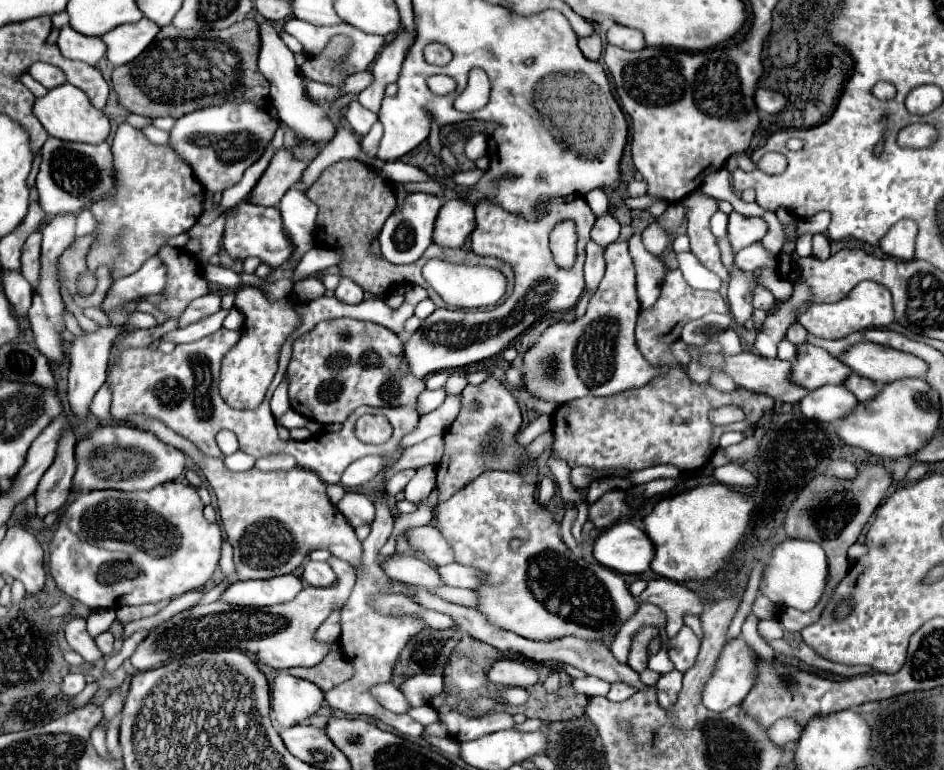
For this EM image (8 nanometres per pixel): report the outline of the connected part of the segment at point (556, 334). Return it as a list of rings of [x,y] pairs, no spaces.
[[[613,242],[605,250],[607,270],[581,320],[557,322],[547,328],[535,346],[523,356],[525,386],[531,394],[559,404],[583,396],[613,396],[645,386],[651,378],[663,376],[669,368],[651,364],[635,344],[635,322],[639,298],[635,292],[635,266],[627,242]]]

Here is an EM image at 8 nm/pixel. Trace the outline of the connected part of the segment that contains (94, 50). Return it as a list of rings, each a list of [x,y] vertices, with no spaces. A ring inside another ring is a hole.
[[[63,26],[57,38],[57,46],[69,60],[81,60],[87,64],[95,64],[105,54],[105,44],[101,38],[89,38],[75,32],[71,26]]]

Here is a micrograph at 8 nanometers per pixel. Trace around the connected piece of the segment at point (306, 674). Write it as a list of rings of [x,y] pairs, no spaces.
[[[331,652],[317,666],[311,666],[311,668],[289,668],[287,672],[291,676],[305,678],[305,680],[317,684],[323,692],[327,692],[327,690],[339,686],[341,682],[345,682],[347,678],[351,678],[353,666],[341,652]]]

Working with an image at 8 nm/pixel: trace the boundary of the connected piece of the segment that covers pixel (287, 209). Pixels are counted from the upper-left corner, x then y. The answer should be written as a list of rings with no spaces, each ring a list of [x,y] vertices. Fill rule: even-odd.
[[[289,188],[279,202],[279,212],[283,216],[283,226],[295,244],[291,260],[299,262],[315,242],[317,206],[297,188]]]

